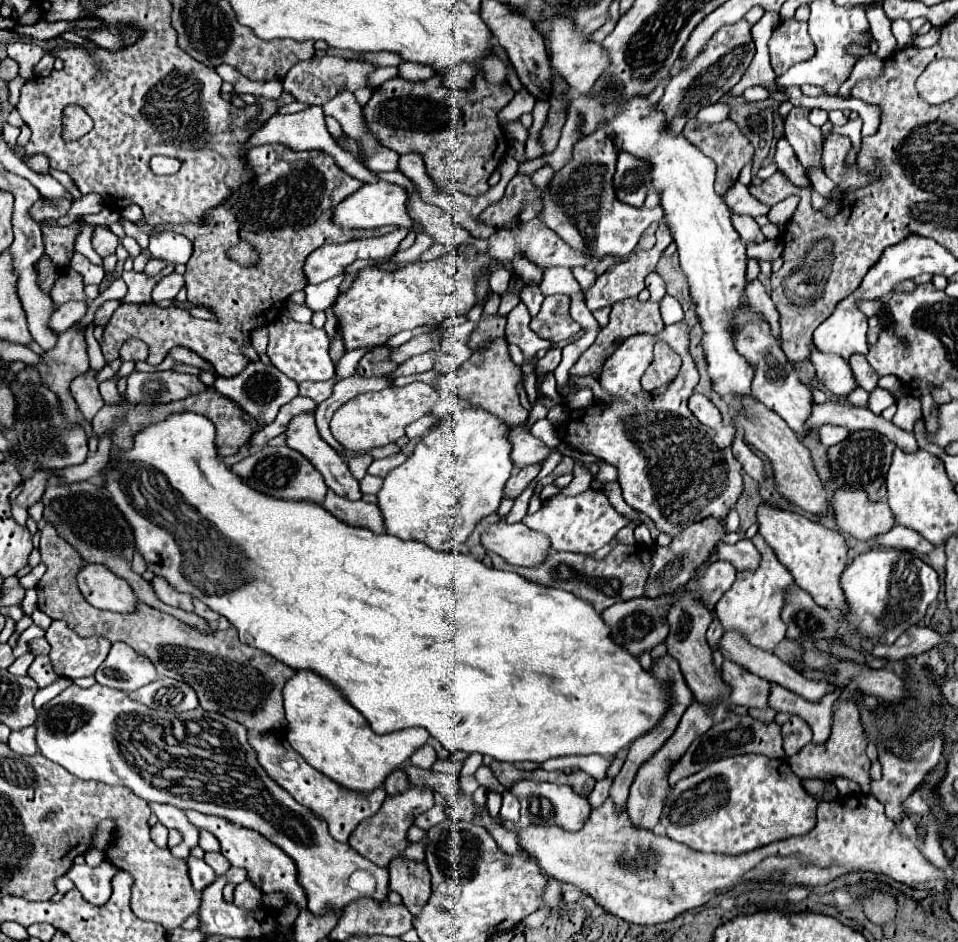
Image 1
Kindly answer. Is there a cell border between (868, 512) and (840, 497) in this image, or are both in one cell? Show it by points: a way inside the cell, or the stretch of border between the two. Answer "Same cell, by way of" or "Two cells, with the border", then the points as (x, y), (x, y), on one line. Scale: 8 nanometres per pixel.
Same cell, by way of (857, 500)

